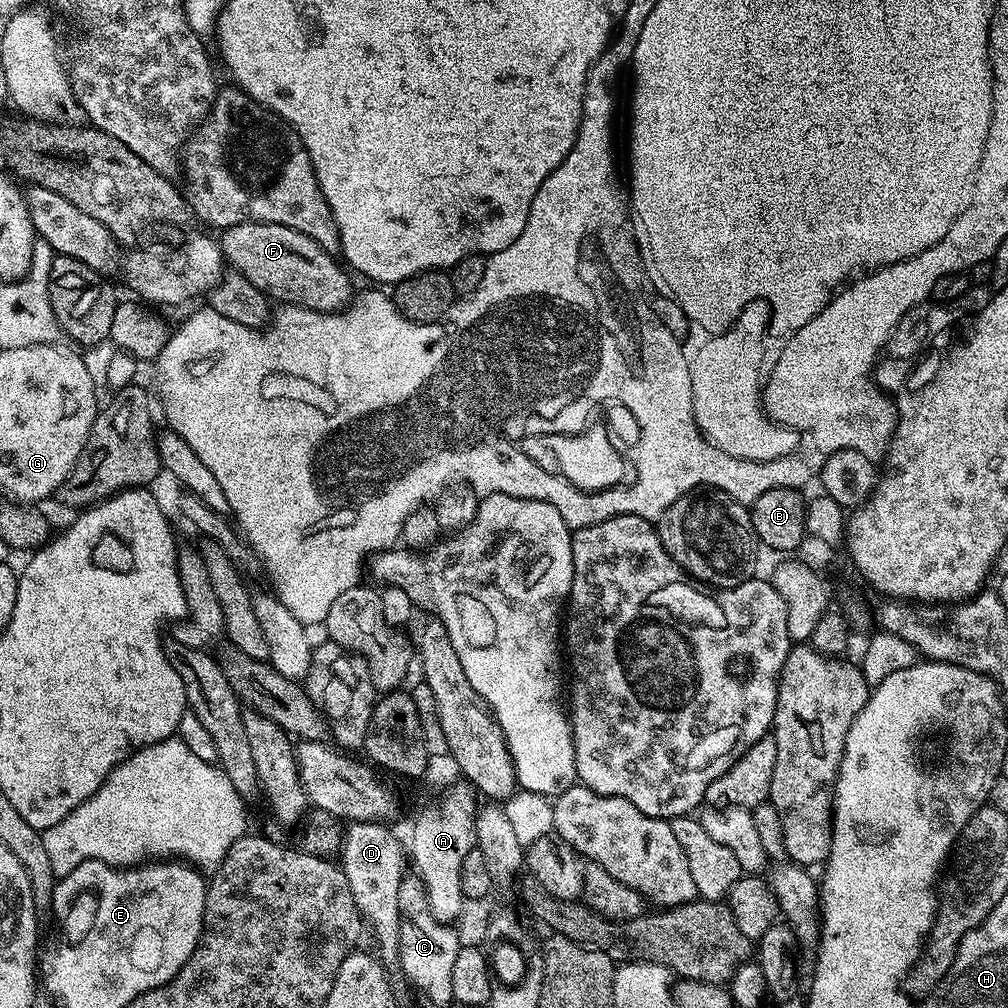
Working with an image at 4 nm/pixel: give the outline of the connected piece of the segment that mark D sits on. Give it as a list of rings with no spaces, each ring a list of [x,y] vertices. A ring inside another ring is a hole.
[[[353,821],[345,829],[340,865],[350,884],[354,902],[361,917],[374,932],[378,958],[385,969],[394,970],[400,963],[400,911],[398,890],[404,879],[402,866],[406,864],[404,850],[395,834],[379,821]]]

